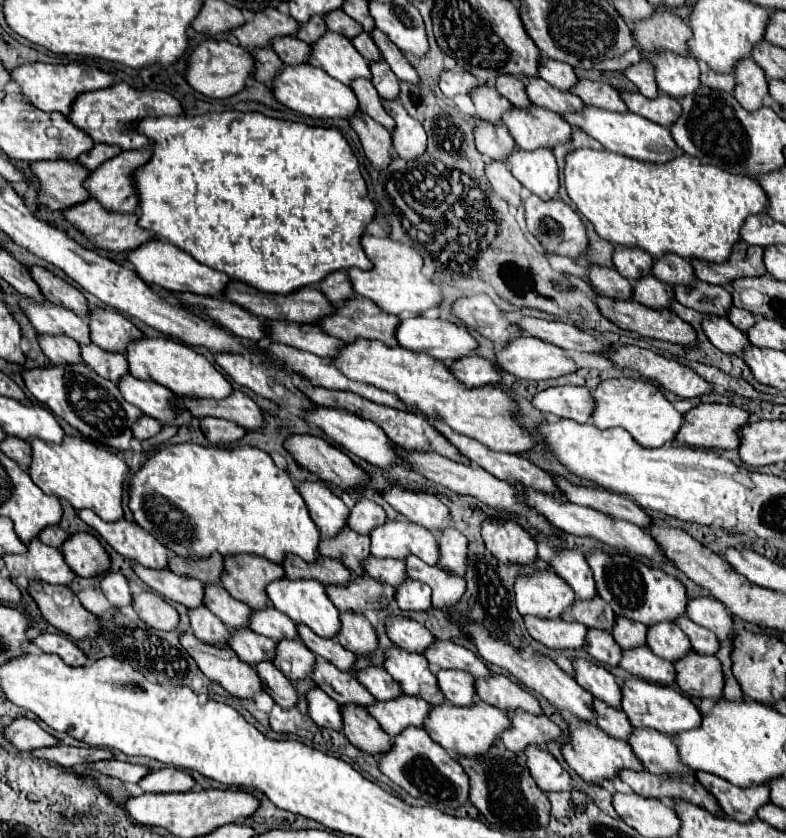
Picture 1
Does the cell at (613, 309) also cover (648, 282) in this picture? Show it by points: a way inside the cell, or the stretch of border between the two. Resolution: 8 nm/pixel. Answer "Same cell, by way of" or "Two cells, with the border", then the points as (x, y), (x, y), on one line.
Two cells, with the border (633, 299), (635, 300), (635, 302), (639, 302), (639, 304), (642, 304), (643, 306), (648, 306), (653, 310), (670, 309)

